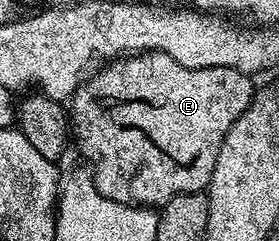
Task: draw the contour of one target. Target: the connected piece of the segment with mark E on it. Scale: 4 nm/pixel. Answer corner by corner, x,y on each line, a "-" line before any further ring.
132,53
116,57
114,61
106,62
98,71
92,72
83,84
76,87
69,98
69,129
73,134
73,145
79,148
81,156
87,160
86,168
89,170
93,183
105,199
113,199
118,205
137,205
140,207
162,207
169,199
182,193
201,193
206,190
213,175
217,153
221,150
222,140
233,126
234,121
249,107
252,97
257,92
248,74
237,71
233,67
181,67
177,59
169,59
164,53

